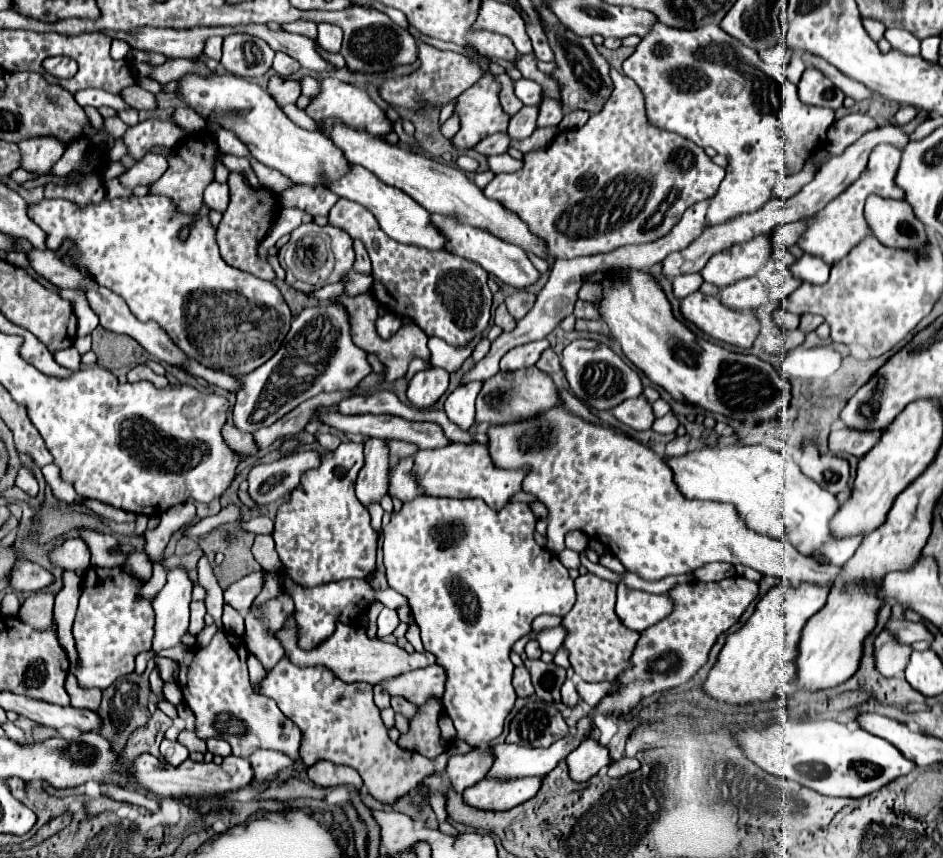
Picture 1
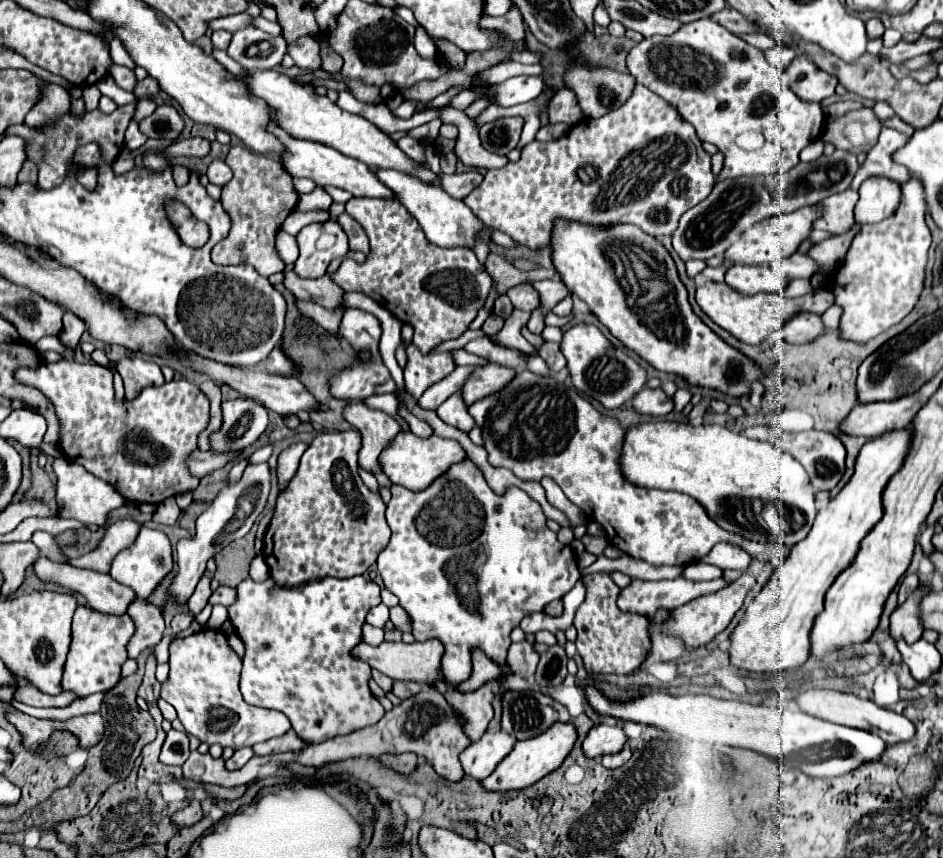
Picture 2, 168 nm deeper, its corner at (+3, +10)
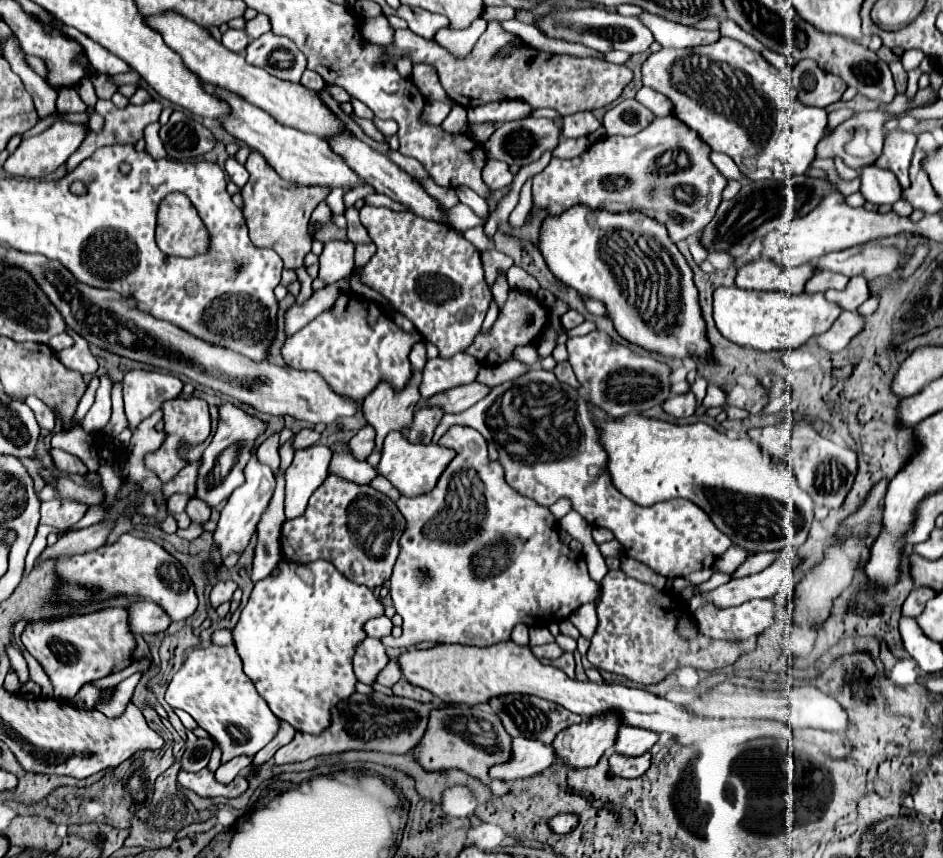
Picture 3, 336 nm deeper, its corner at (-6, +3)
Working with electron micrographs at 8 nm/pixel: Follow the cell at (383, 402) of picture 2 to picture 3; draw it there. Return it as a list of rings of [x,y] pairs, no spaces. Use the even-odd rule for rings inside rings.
[[[416,343],[416,345],[412,347],[408,359],[410,359],[410,363],[412,363],[412,369],[414,369],[414,371],[420,371],[422,365],[426,363],[426,351],[424,351],[424,345]]]

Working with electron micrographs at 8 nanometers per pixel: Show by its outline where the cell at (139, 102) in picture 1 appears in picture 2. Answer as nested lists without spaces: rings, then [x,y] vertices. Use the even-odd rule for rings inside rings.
[[[109,66],[109,74],[115,78],[115,82],[121,86],[121,88],[125,88],[125,90],[133,90],[133,86],[135,86],[135,74],[133,74],[133,70],[129,70],[129,68],[123,68],[123,66]]]

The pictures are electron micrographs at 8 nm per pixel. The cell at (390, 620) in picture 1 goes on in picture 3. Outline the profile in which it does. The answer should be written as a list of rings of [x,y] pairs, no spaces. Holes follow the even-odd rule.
[[[382,615],[382,617],[370,619],[370,621],[364,625],[364,631],[366,631],[366,635],[368,635],[368,637],[382,639],[382,637],[390,635],[392,627],[394,627],[394,625],[392,625],[392,621],[390,621],[386,615]]]

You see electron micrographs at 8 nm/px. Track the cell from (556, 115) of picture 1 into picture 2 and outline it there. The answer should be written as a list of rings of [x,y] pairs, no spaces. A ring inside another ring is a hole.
[[[557,90],[555,98],[549,104],[549,122],[551,124],[569,124],[575,126],[583,120],[583,112],[579,108],[579,102],[575,100],[575,94],[571,90]]]

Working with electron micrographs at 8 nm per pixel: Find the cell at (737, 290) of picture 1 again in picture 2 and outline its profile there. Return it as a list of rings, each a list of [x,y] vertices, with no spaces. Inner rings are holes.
[[[745,264],[731,266],[725,274],[725,282],[741,294],[783,292],[787,286],[787,278],[779,276],[769,266],[745,266]]]

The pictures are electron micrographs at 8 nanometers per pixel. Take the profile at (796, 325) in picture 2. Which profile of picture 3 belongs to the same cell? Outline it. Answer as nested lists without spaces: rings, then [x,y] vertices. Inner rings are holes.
[[[844,311],[828,331],[812,337],[812,341],[816,341],[818,347],[830,353],[836,353],[836,351],[842,351],[848,345],[848,341],[862,331],[862,327],[864,327],[864,319],[858,313]]]

